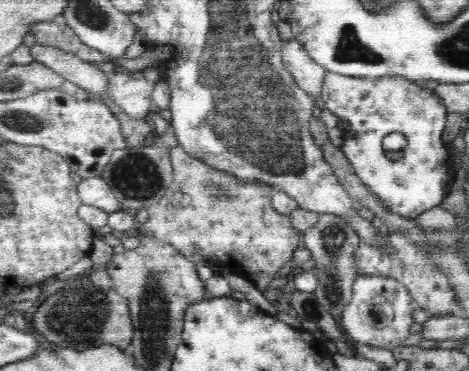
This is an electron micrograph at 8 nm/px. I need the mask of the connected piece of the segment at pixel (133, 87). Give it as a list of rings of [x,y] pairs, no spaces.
[[[126,73],[107,74],[108,93],[120,111],[136,119],[146,118],[154,106],[152,94],[155,88],[148,79],[132,78]]]

